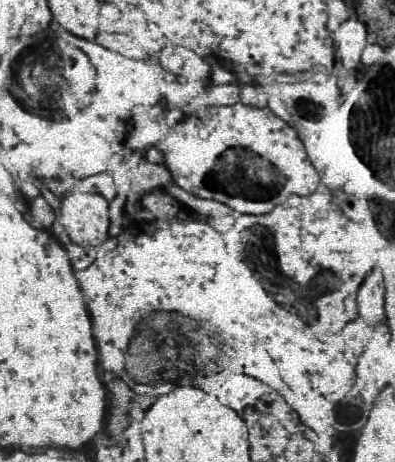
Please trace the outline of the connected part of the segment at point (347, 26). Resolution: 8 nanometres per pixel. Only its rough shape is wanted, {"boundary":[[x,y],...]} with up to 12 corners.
{"boundary":[[349,17],[333,35],[337,57],[357,67],[367,27]]}

